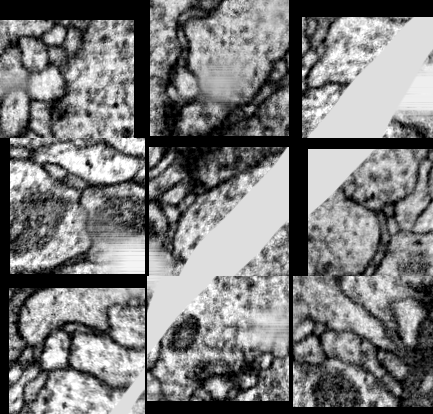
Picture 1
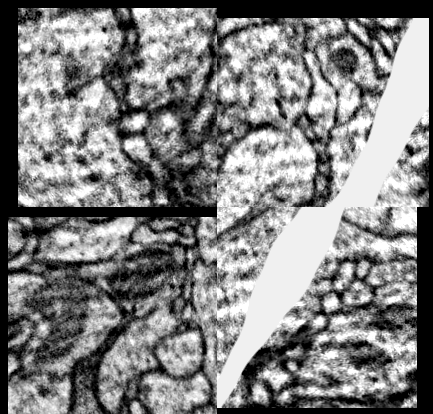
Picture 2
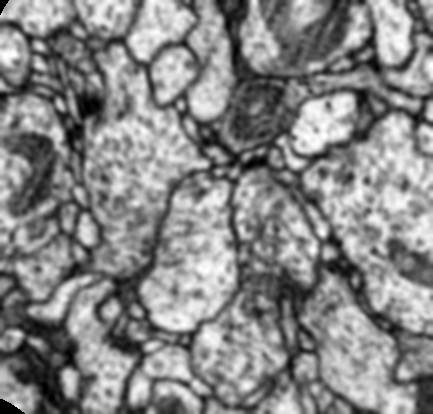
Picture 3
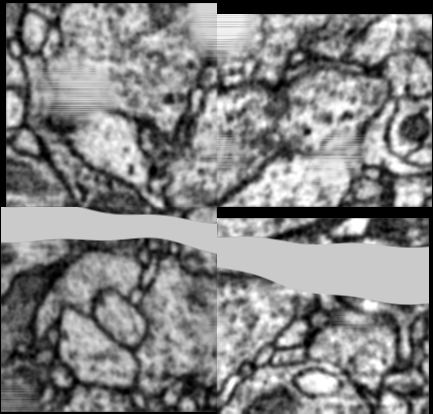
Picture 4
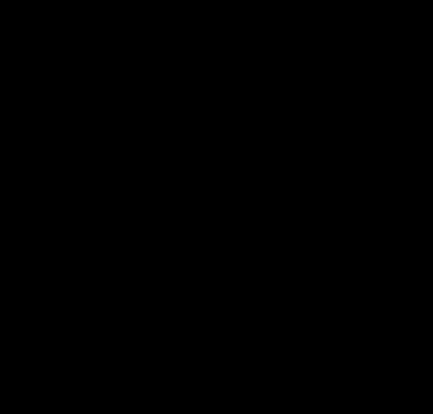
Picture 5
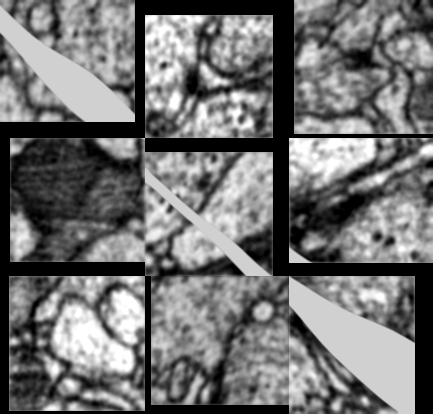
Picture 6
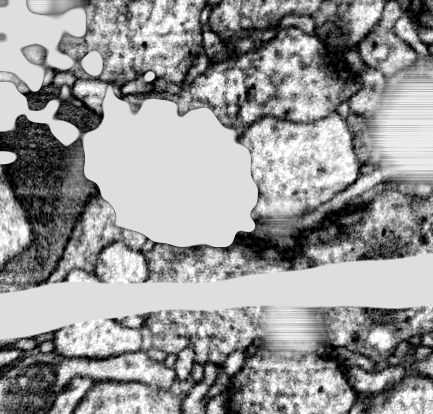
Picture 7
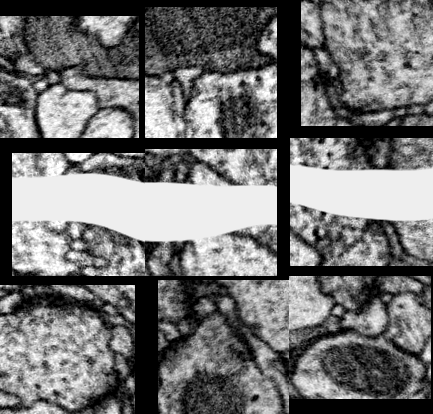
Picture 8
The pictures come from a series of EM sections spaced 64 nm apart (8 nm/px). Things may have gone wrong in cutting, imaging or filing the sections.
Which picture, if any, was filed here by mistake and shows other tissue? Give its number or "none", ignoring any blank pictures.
none

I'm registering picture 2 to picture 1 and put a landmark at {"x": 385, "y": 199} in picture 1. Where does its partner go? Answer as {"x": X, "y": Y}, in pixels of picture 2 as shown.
{"x": 300, "y": 115}

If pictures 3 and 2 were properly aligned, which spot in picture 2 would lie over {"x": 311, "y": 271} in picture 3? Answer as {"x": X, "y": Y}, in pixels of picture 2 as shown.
{"x": 168, "y": 103}

